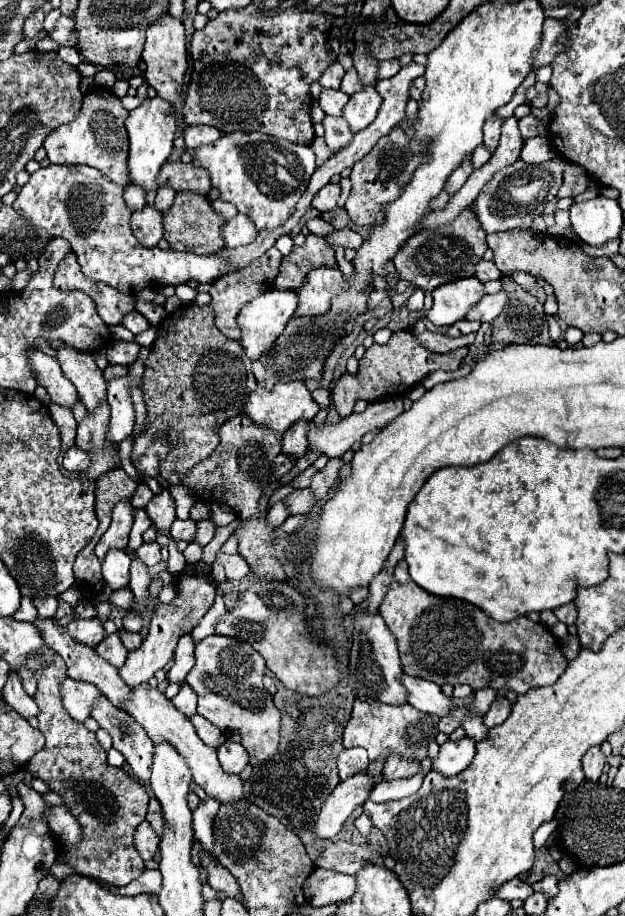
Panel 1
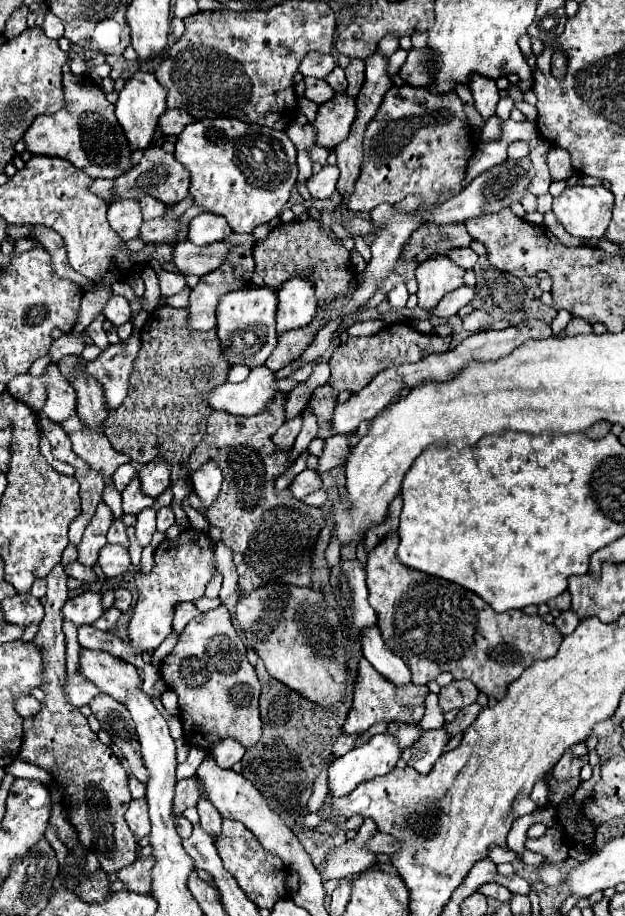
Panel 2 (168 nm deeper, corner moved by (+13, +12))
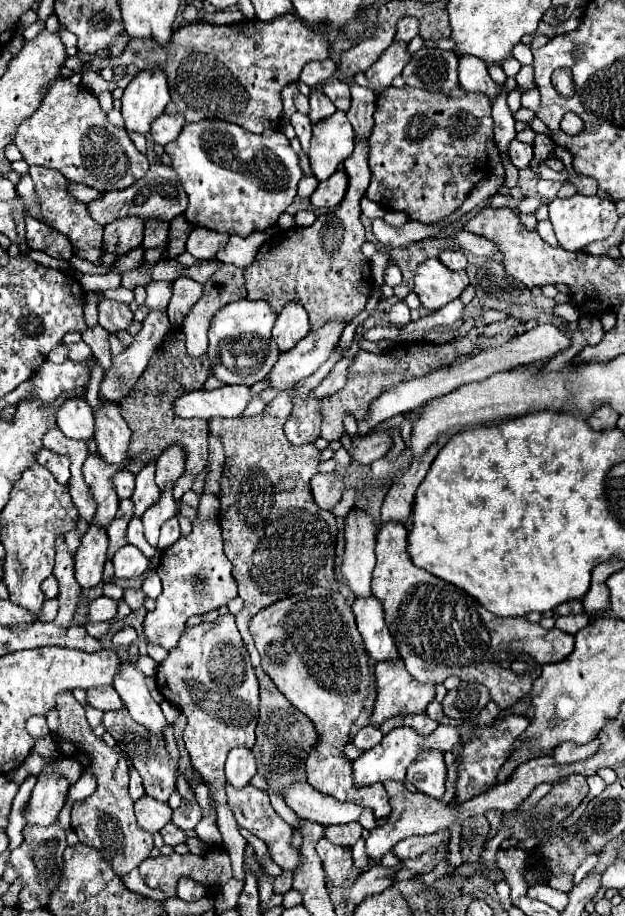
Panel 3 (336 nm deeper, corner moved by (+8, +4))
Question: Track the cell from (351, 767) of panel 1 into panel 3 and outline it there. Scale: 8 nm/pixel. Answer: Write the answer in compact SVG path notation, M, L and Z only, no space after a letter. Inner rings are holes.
M366 725L366 727L362 727L362 729L356 733L356 737L352 739L352 743L354 743L358 749L368 751L368 749L372 749L374 745L378 745L380 739L382 739L382 731L380 731L378 727L374 727L374 725Z

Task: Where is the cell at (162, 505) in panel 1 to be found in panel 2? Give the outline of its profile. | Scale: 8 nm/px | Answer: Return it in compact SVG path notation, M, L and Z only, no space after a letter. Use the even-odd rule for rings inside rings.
M161 459L143 465L143 469L139 471L139 481L141 481L141 491L145 495L149 495L149 497L161 495L171 483L169 465Z

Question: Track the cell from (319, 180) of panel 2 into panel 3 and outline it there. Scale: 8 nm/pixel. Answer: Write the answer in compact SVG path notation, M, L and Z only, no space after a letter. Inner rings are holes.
M336 171L332 177L318 183L310 201L314 207L336 207L344 199L346 189L348 189L346 171Z

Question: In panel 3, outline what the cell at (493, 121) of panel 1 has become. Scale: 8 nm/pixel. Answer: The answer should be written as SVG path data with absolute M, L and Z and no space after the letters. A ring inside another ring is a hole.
M458 57L458 83L466 91L482 91L490 99L498 95L498 85L490 79L486 63L482 63L478 57Z

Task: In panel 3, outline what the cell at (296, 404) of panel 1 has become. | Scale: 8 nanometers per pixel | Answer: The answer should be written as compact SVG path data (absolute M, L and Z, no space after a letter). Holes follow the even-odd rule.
M224 385L214 391L188 391L174 401L174 415L204 421L214 417L240 417L250 397L250 387L246 385Z

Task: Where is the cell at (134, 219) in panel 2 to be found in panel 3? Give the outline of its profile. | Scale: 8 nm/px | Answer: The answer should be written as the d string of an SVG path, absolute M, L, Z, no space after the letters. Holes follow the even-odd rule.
M122 217L104 227L104 251L124 255L142 245L144 221L138 217Z

